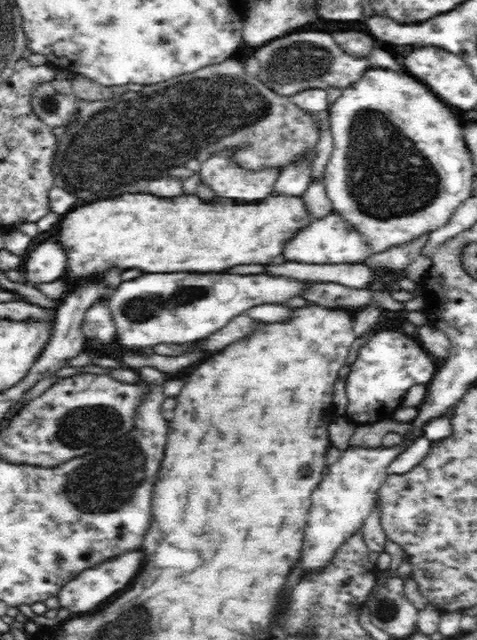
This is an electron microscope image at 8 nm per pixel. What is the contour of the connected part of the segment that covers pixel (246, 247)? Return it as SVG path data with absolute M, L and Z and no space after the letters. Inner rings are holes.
M122 194L120 198L114 198L114 200L102 200L102 202L94 202L94 204L88 204L88 206L82 206L82 208L74 208L63 216L64 220L58 224L58 230L56 230L56 242L58 246L62 248L62 252L66 254L66 274L64 274L64 281L70 285L70 288L76 288L78 285L83 285L88 281L102 281L104 276L110 272L110 270L118 270L118 272L124 272L124 270L132 270L132 268L138 268L146 274L160 274L160 272L198 272L198 274L206 274L206 272L224 272L228 268L234 268L234 266L240 266L240 264L268 264L274 256L280 254L282 250L282 242L288 240L296 230L300 230L302 226L306 226L310 220L306 216L306 210L302 206L302 200L300 198L270 198L262 204L252 204L252 206L234 206L230 200L222 200L222 202L216 202L214 206L208 206L208 204L202 204L198 198L194 196L178 196L174 200L156 200L154 196L150 194Z

